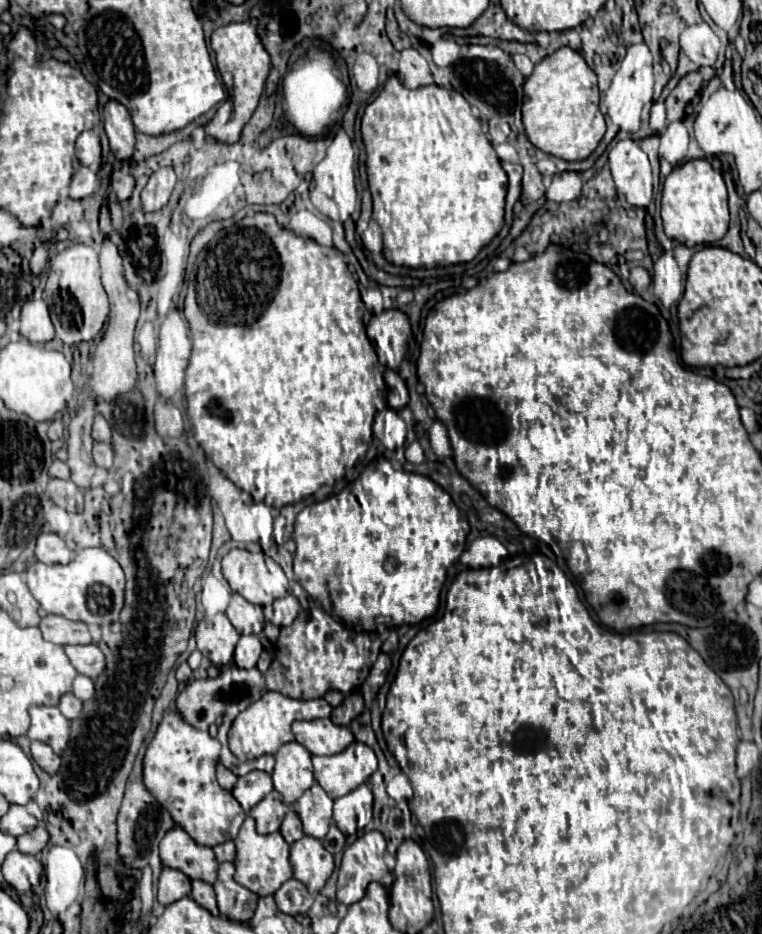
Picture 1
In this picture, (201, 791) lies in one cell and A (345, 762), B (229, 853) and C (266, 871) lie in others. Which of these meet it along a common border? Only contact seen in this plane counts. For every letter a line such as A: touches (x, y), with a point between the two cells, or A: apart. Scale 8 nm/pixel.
A: apart
B: touches (222, 842)
C: touches (240, 828)

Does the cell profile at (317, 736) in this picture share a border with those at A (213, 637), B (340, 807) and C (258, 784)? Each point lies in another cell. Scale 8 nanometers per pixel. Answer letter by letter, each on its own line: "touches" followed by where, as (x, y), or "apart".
A: apart
B: apart
C: apart

